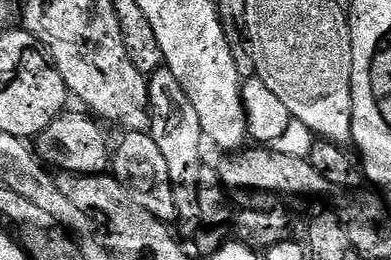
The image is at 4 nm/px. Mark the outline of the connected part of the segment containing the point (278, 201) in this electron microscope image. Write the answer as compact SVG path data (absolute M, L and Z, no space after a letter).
M247 146L238 152L224 155L224 159L217 164L220 182L226 189L226 194L240 209L273 210L284 207L294 196L323 196L329 192L329 186L317 170L313 170L310 159L299 156L290 156L287 152L275 152L271 146Z

